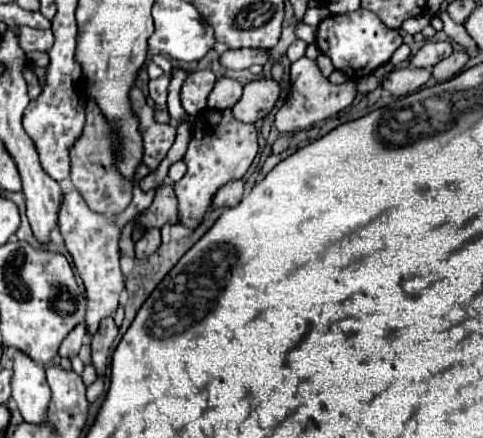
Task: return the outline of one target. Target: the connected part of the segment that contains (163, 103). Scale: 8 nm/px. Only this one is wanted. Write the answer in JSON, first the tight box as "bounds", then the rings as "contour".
{"bounds":[149,72,171,124],"contour":[[[163,72],[159,78],[149,80],[149,94],[155,102],[155,120],[161,124],[169,122],[169,112],[167,112],[167,88],[171,82],[171,72]]]}

